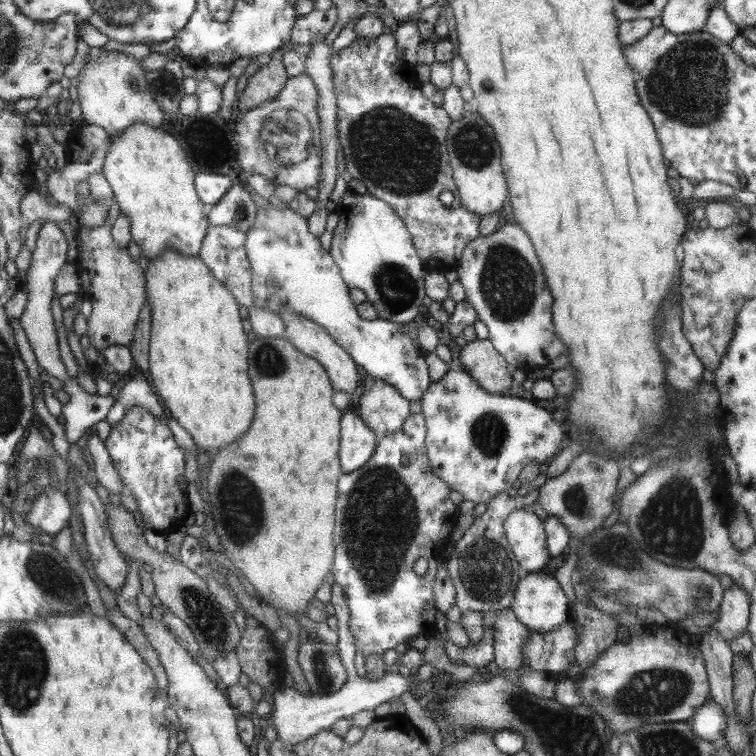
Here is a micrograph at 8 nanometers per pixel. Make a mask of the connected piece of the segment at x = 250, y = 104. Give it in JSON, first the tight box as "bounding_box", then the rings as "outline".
{"bounding_box":[236,50,290,114],"outline":[[[276,50],[272,60],[259,66],[257,72],[248,80],[244,93],[238,97],[236,113],[245,114],[262,103],[275,99],[290,79],[283,64],[283,52]]]}

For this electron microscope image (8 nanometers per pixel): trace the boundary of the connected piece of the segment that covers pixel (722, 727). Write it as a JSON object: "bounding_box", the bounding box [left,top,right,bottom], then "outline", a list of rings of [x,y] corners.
{"bounding_box":[688,703,727,744],"outline":[[[704,703],[698,707],[695,716],[688,723],[698,738],[713,744],[717,744],[726,735],[727,717],[723,708],[716,703]]]}

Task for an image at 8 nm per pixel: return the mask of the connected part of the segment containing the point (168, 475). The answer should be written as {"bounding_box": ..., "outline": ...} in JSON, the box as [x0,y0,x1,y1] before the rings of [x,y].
{"bounding_box":[105,406,190,536],"outline":[[[141,406],[128,409],[120,423],[111,425],[105,446],[127,493],[131,493],[136,499],[144,530],[150,529],[167,536],[177,527],[189,522],[190,506],[178,483],[186,466],[185,450],[180,450],[170,428],[160,422],[159,417]]]}

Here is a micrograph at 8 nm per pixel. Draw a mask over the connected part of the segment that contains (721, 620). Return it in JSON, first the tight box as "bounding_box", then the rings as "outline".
{"bounding_box":[708,584,751,642],"outline":[[[734,584],[725,590],[718,619],[708,629],[716,629],[724,641],[732,642],[747,630],[750,616],[751,596]]]}

